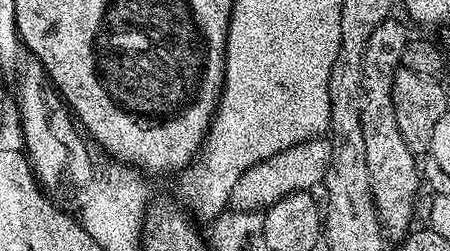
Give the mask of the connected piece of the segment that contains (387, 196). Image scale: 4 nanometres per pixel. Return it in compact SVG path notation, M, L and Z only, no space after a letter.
M389 16L374 28L370 36L370 44L366 44L366 56L362 56L362 136L366 139L366 172L370 180L372 203L376 206L376 217L385 235L409 233L413 225L412 213L416 210L416 193L422 188L421 167L418 165L417 155L410 148L406 148L406 140L402 140L402 132L398 132L398 120L394 120L394 100L392 99L392 85L396 71L402 66L402 52L410 40L410 33L396 16Z

